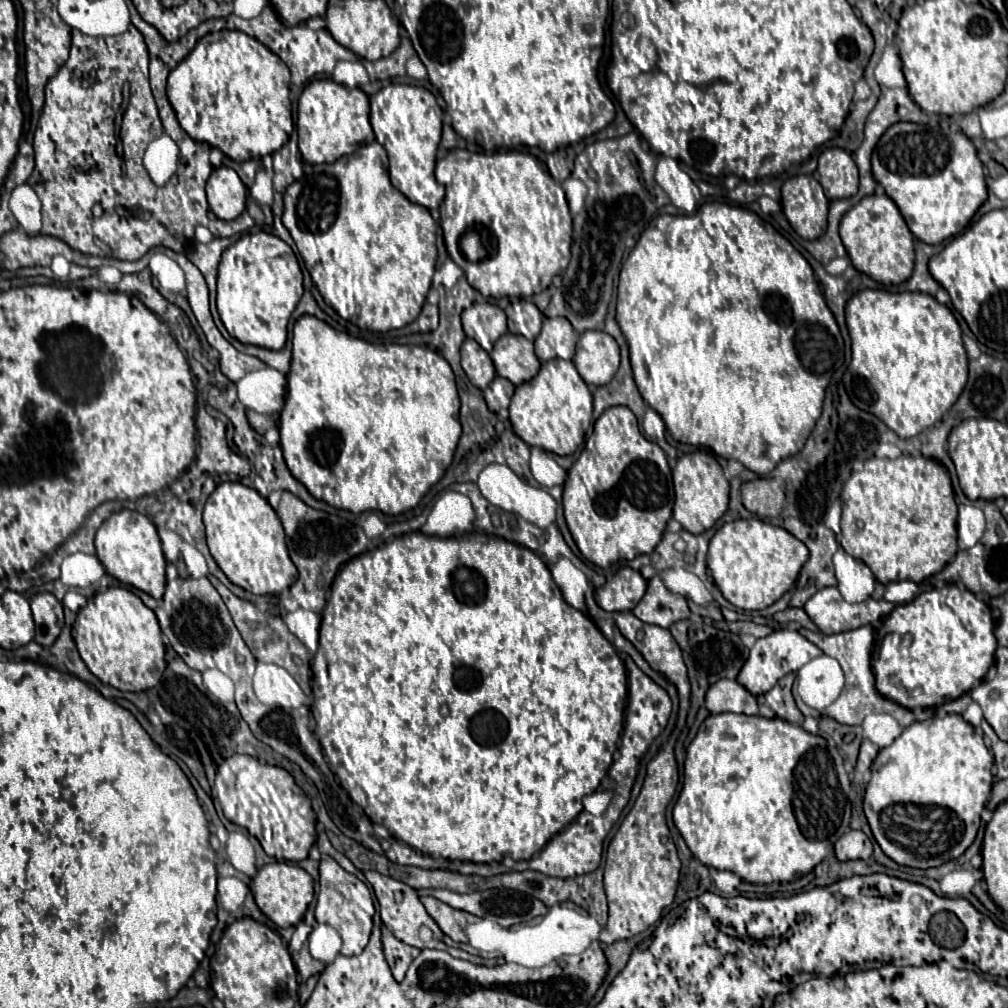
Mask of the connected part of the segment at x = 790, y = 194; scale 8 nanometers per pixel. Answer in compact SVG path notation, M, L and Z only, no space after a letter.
M796 176L782 186L782 210L790 226L806 240L816 240L828 226L828 198L814 176Z

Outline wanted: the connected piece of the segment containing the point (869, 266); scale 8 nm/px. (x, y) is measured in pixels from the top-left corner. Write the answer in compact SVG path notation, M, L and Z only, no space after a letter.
M870 194L852 206L840 222L840 238L854 268L872 280L884 286L894 286L906 282L912 276L914 236L908 230L898 206L886 194Z

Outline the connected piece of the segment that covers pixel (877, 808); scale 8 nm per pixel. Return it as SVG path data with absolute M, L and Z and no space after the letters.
M946 714L944 718L932 718L926 722L914 722L910 724L904 734L900 734L900 738L896 738L896 742L892 742L892 746L884 748L878 758L872 764L872 780L866 786L866 794L864 794L864 814L868 818L868 824L872 828L872 834L876 838L876 842L880 844L880 848L884 850L886 856L890 856L896 864L904 864L904 866L912 866L912 868L932 868L932 866L940 866L944 862L956 860L960 854L966 852L966 848L974 842L978 828L980 828L980 812L984 810L990 792L992 792L992 768L994 768L994 756L988 750L986 742L984 742L984 734L974 728L972 724L964 722L964 718L960 714Z

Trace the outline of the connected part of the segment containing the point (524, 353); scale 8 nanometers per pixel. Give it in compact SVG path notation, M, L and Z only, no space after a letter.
M504 334L492 350L492 362L496 374L520 386L532 380L540 370L540 360L534 354L534 344L524 336Z

